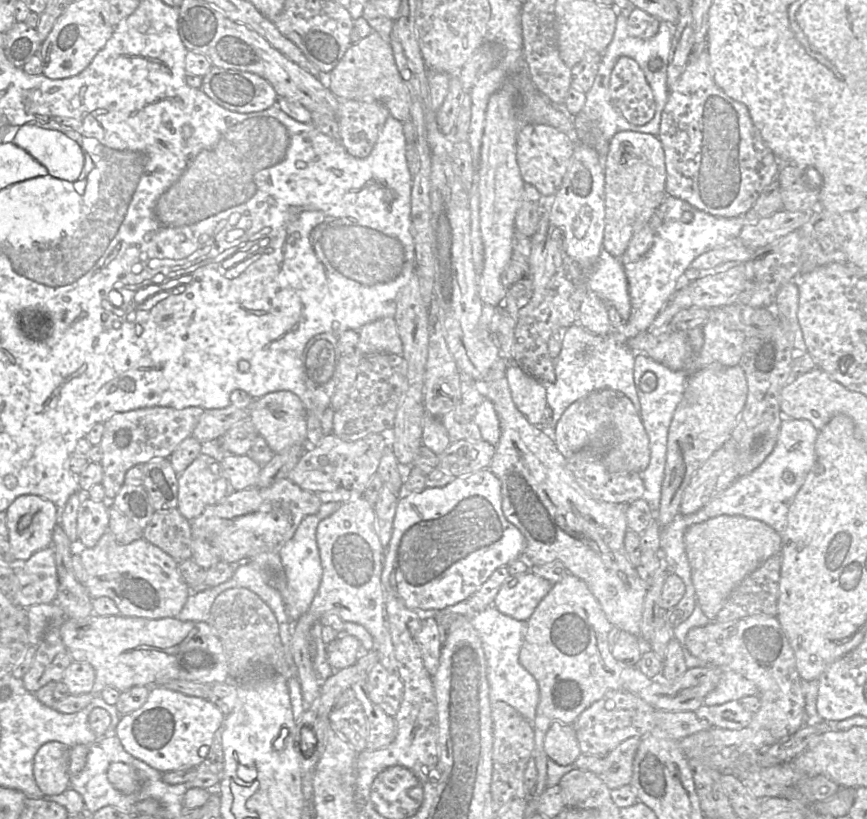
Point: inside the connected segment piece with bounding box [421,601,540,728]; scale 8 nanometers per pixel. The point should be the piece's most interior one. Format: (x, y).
(501, 636)

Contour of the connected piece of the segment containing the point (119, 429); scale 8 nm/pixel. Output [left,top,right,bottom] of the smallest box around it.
[100,407,201,501]

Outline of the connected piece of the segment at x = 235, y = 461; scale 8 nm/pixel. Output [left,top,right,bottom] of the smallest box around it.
[219,454,262,491]

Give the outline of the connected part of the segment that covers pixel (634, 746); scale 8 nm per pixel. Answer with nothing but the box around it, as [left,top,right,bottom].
[574,737,641,790]

